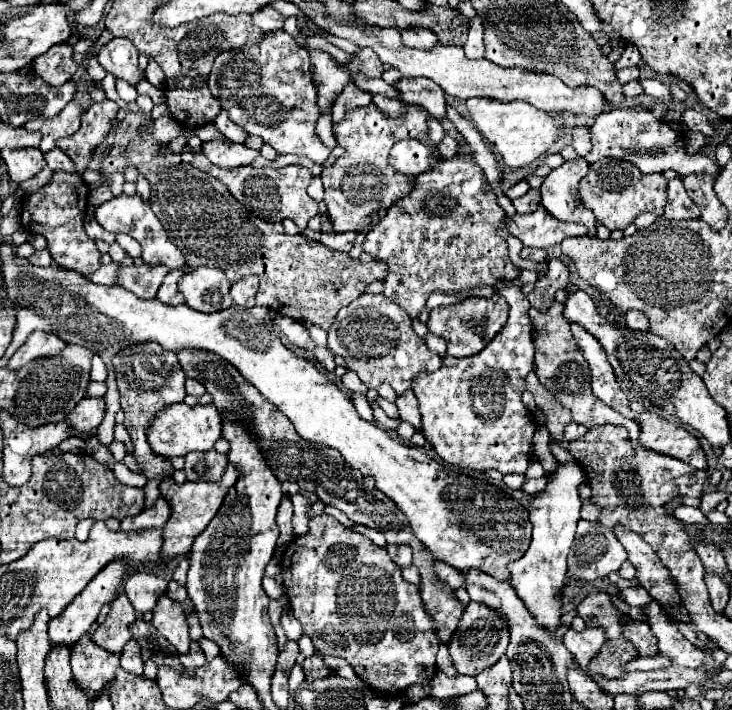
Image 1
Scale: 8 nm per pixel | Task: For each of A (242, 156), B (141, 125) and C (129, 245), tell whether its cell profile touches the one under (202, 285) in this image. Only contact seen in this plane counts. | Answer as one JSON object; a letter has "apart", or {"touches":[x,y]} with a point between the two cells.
{"A":"apart","B":{"touches":[214,267]},"C":"apart"}

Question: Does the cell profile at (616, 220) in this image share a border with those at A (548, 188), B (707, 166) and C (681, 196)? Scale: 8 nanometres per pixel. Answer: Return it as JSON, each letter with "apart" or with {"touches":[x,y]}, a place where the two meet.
{"A":{"touches":[579,195]},"B":{"touches":[628,163]},"C":{"touches":[665,198]}}

